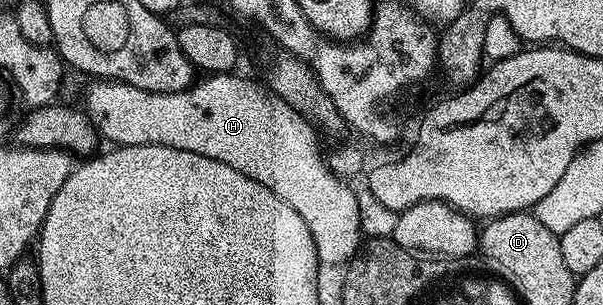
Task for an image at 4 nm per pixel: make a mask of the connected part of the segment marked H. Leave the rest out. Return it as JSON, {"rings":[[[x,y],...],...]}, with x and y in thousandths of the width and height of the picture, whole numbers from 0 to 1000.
{"rings":[[[360,239],[355,246],[338,249],[338,266],[325,262],[315,285],[294,298],[292,305],[250,305],[244,292],[217,282],[214,275],[186,272],[182,262],[166,262],[144,305],[144,344],[141,367],[144,384],[153,397],[153,410],[163,426],[163,446],[174,466],[186,462],[186,479],[201,475],[272,475],[274,482],[287,482],[300,495],[320,495],[320,508],[340,508],[340,521],[360,521],[360,534],[373,534],[373,548],[386,548],[386,561],[400,561],[400,574],[413,574],[413,587],[420,587],[426,600],[433,600],[433,613],[446,613],[446,626],[453,626],[453,639],[459,639],[459,652],[473,652],[473,666],[479,666],[479,679],[486,679],[486,692],[493,692],[493,705],[499,705],[499,718],[506,718],[506,744],[512,744],[512,770],[519,770],[519,797],[529,843],[531,866],[564,869],[574,866],[595,826],[599,813],[599,787],[604,774],[599,744],[599,692],[595,689],[595,633],[582,623],[575,610],[577,597],[570,584],[561,580],[549,557],[547,538],[529,505],[529,482],[522,456],[521,436],[516,430],[514,410],[509,403],[511,387],[504,380],[494,357],[479,348],[469,328],[451,311],[441,289],[428,292],[416,266],[408,266],[403,252],[390,252],[383,239]]]}

